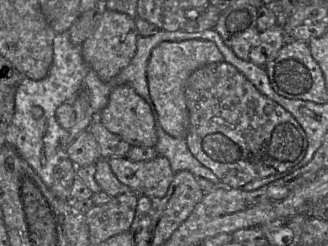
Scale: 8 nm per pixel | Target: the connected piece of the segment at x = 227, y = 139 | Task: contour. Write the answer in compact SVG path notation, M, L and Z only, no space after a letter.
M226 61L209 63L193 71L185 84L189 112L187 145L192 154L212 170L225 187L242 188L247 183L278 173L290 173L305 156L306 132L295 117L263 95L237 68Z

